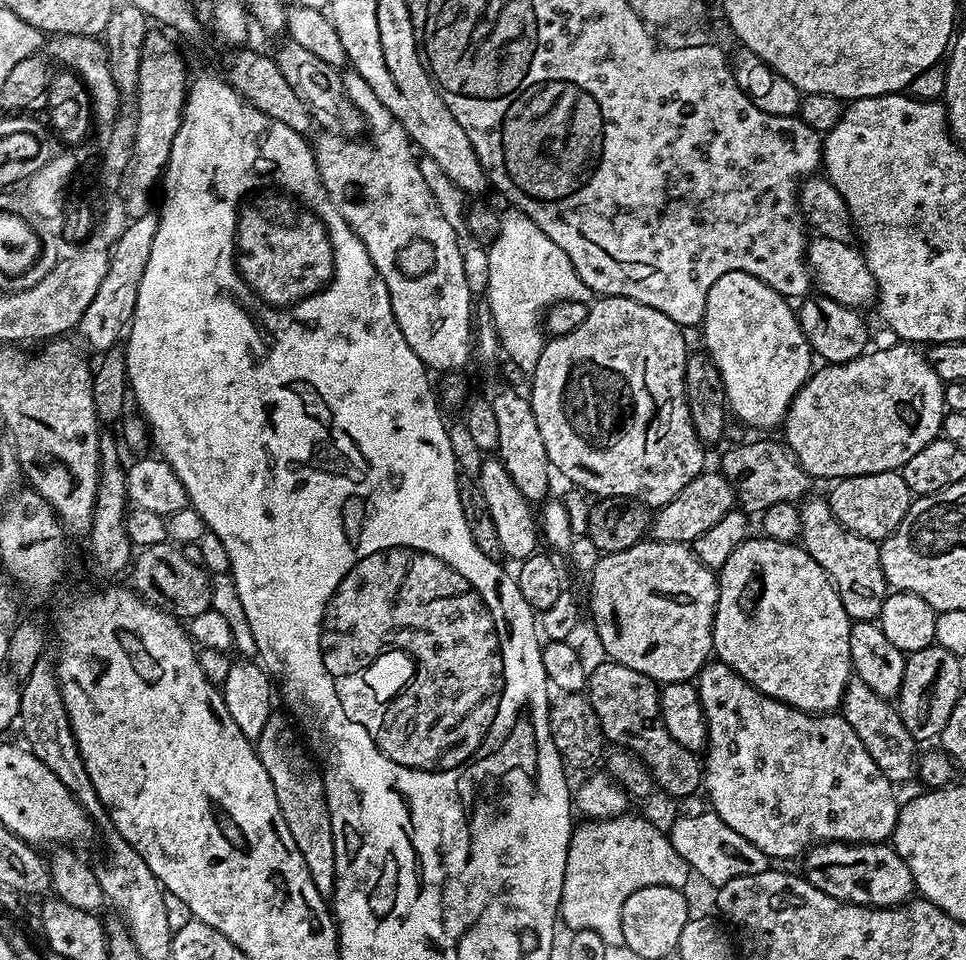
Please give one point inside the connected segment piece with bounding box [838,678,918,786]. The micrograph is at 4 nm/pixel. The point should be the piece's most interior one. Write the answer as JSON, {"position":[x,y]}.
{"position":[875,718]}

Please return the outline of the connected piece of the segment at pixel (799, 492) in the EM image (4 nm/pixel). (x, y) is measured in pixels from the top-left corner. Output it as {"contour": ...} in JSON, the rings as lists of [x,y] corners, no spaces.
{"contour":[[[779,439],[776,440],[752,440],[749,444],[736,444],[720,456],[718,471],[732,483],[739,507],[745,513],[759,514],[778,502],[791,504],[809,495],[808,473],[800,469],[787,447]]]}

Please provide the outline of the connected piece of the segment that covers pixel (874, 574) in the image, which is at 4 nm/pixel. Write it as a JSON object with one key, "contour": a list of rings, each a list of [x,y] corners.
{"contour":[[[805,499],[799,505],[799,539],[802,541],[804,551],[808,552],[810,558],[814,558],[814,562],[818,562],[818,566],[822,566],[824,573],[832,579],[832,585],[836,588],[849,620],[875,621],[882,610],[882,602],[890,591],[882,574],[880,544],[844,528],[831,512],[827,499],[812,499]]]}

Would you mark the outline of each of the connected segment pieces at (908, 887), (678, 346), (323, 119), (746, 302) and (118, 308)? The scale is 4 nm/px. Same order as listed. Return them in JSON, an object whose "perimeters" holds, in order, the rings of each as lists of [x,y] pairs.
{"perimeters":[[[[818,844],[808,849],[803,857],[806,879],[822,894],[845,904],[863,904],[865,908],[899,908],[913,895],[912,875],[895,848],[879,844]]],[[[600,296],[588,309],[588,316],[581,324],[574,326],[561,336],[552,336],[541,350],[541,358],[538,359],[537,369],[530,377],[532,387],[532,409],[534,418],[538,418],[538,431],[542,433],[542,442],[546,442],[546,454],[549,465],[556,468],[572,484],[577,484],[584,492],[593,492],[593,497],[602,496],[626,496],[630,500],[638,500],[649,509],[661,508],[683,490],[686,482],[705,471],[704,452],[705,445],[700,443],[698,434],[692,425],[688,399],[684,393],[684,371],[686,370],[686,358],[690,351],[690,345],[684,341],[681,325],[675,324],[666,314],[646,306],[642,302],[634,302],[630,298],[621,296]]],[[[285,39],[284,45],[277,52],[274,52],[276,65],[282,70],[286,82],[290,82],[294,94],[302,98],[302,102],[308,108],[308,112],[317,125],[320,124],[325,133],[337,136],[357,137],[362,130],[362,117],[356,107],[350,102],[350,98],[344,93],[344,80],[341,73],[331,68],[322,58],[310,54],[298,42]]],[[[727,272],[710,286],[704,307],[704,344],[718,374],[722,374],[724,399],[733,417],[752,428],[772,428],[781,423],[798,390],[814,371],[814,353],[802,334],[799,315],[787,299],[745,272]]],[[[151,214],[131,221],[108,252],[108,269],[94,302],[86,306],[78,325],[78,333],[96,354],[103,354],[121,343],[126,329],[132,323],[132,315],[138,302],[138,286],[142,286],[142,274],[146,274],[146,262],[150,262],[150,250],[154,247],[154,236],[160,226],[159,215]]]]}

